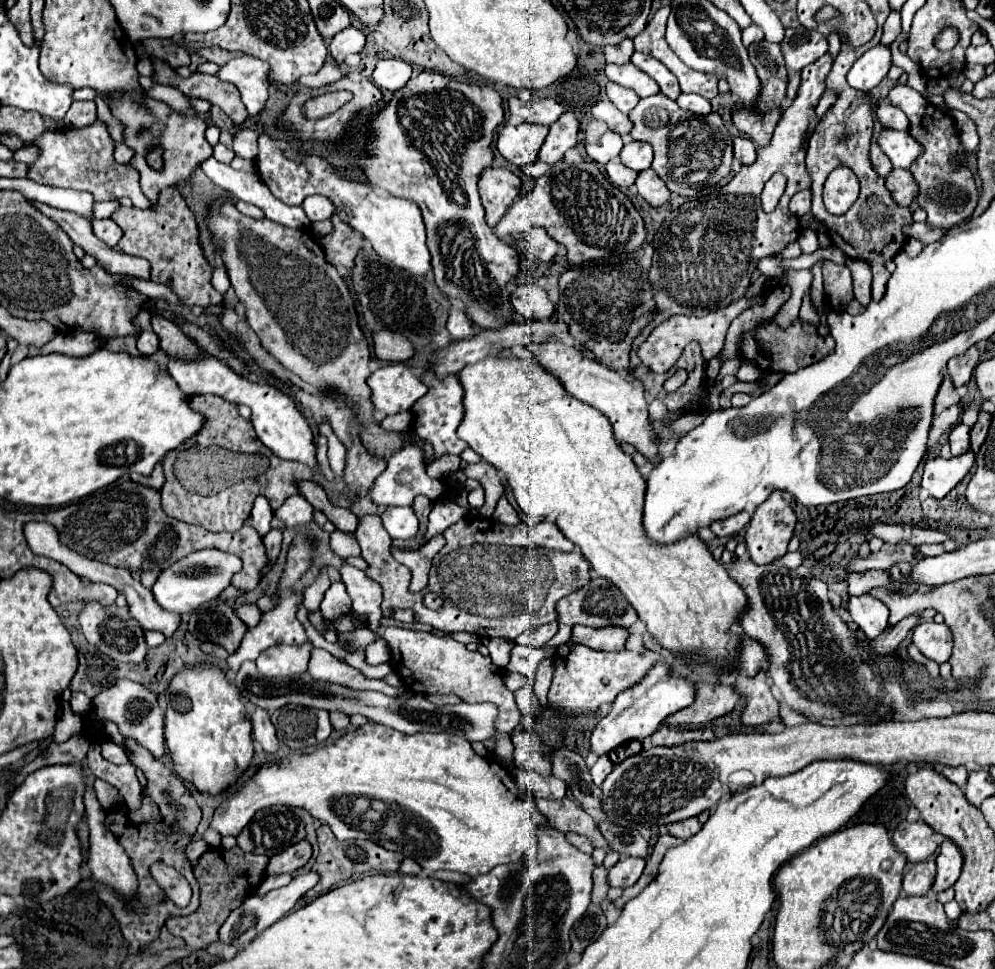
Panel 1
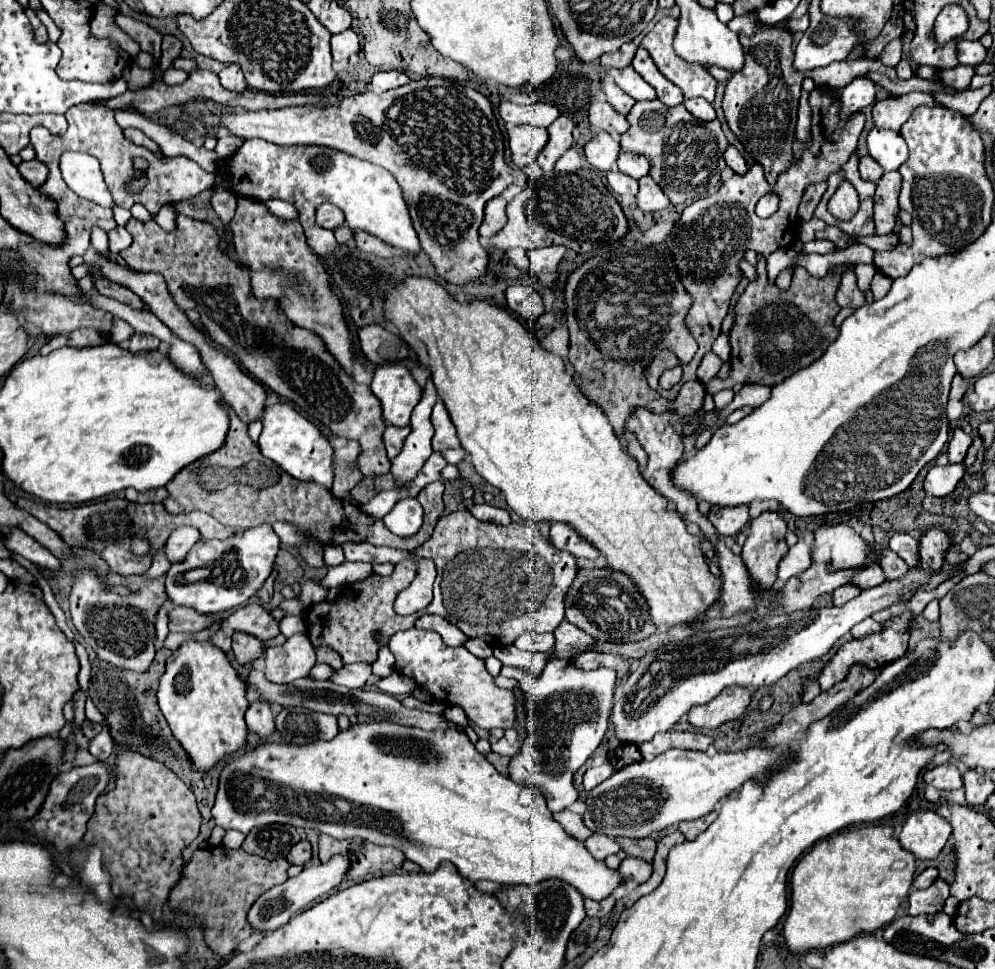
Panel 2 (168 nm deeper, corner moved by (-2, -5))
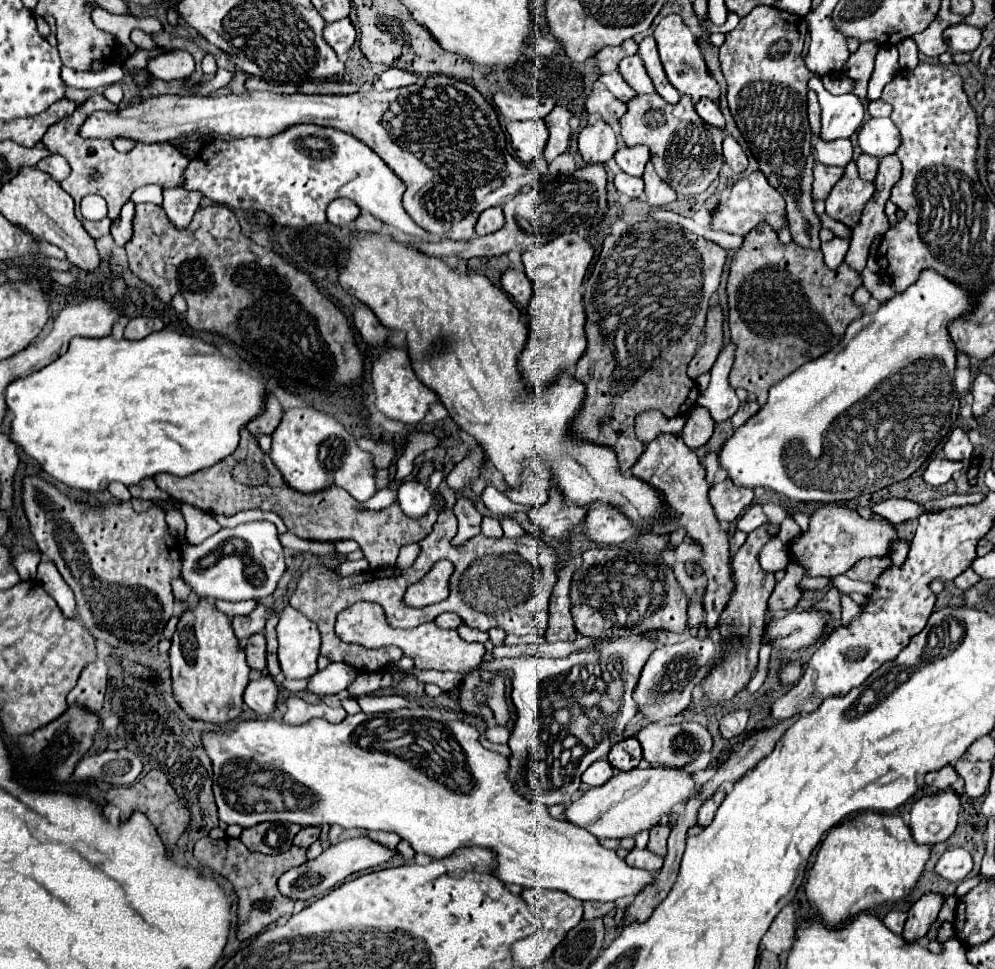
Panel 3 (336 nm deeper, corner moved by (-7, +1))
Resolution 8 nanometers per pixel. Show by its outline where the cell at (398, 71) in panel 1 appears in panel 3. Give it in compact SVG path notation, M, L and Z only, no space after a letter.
M388 68L386 72L382 72L380 76L380 82L386 90L392 90L392 88L402 88L402 86L410 86L416 82L416 76L406 72L406 70L398 70L398 68Z

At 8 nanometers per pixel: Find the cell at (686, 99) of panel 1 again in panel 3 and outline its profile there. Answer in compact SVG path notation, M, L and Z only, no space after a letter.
M702 98L702 100L696 104L696 112L698 112L698 116L700 116L706 124L710 124L710 126L714 126L714 128L724 128L724 116L722 116L722 112L720 112L720 108L718 108L716 102L712 102L712 100L708 100L708 98Z

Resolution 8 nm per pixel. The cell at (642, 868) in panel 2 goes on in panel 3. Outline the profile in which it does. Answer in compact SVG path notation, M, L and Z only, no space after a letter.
M648 848L630 850L630 854L626 856L626 862L634 868L644 868L644 870L650 870L650 872L658 872L664 864L664 860L660 856L656 856L654 852L650 852Z

